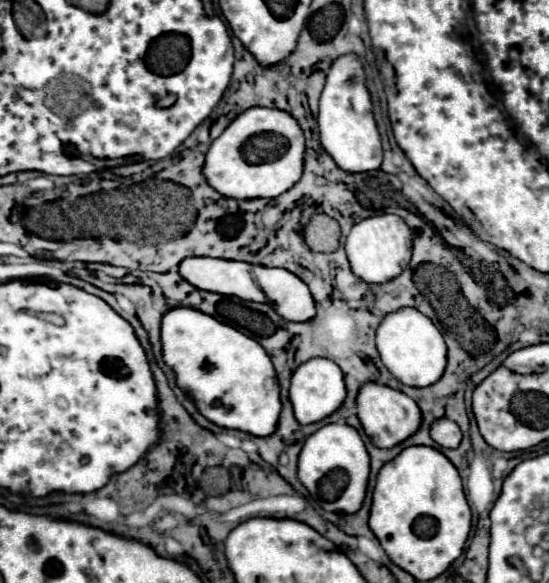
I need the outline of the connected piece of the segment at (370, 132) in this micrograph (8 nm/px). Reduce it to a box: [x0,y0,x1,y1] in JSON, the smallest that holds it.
[318,55,382,173]

